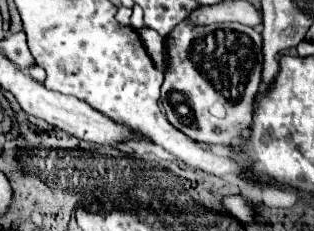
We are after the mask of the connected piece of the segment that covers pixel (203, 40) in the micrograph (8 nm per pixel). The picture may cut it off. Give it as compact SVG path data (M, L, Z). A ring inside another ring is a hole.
M181 22L167 36L167 48L171 66L160 89L167 120L197 142L231 146L251 124L251 104L259 92L263 70L261 34L243 24L195 26ZM179 104L185 104L189 114L179 114Z

